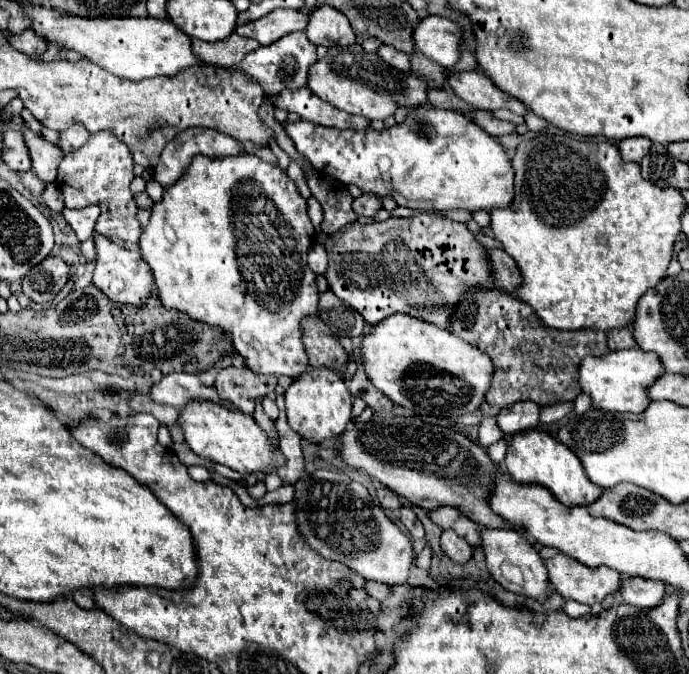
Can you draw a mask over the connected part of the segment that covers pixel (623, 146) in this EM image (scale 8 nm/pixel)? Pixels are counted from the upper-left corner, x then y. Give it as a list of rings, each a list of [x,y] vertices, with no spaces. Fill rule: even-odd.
[[[629,137],[629,139],[621,139],[617,143],[617,147],[621,151],[623,161],[639,163],[647,155],[647,151],[651,149],[651,141],[645,137]]]

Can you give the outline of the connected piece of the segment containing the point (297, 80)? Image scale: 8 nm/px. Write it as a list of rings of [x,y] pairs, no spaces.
[[[295,31],[295,33],[287,33],[285,37],[281,37],[279,41],[267,47],[255,49],[251,55],[245,57],[245,61],[241,61],[235,67],[229,67],[229,71],[243,71],[247,77],[259,81],[259,85],[263,87],[263,91],[267,91],[267,95],[279,95],[283,89],[305,87],[307,71],[315,61],[317,61],[315,45],[307,41],[303,31]]]

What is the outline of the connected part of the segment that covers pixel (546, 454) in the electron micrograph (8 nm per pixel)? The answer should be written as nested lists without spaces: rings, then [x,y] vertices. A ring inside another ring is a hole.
[[[539,429],[521,431],[511,437],[505,457],[505,469],[515,481],[539,483],[547,487],[563,505],[591,505],[591,501],[595,501],[603,493],[603,489],[595,485],[587,477],[587,473],[583,473],[583,465],[571,453],[571,449],[567,449],[567,445],[563,445],[551,433]]]

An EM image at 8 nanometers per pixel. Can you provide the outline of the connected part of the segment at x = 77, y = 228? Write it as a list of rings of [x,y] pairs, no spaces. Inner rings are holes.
[[[91,205],[91,207],[83,207],[83,209],[63,209],[63,217],[67,221],[67,225],[71,225],[71,229],[75,231],[79,241],[85,241],[91,237],[95,221],[99,217],[99,207]]]

